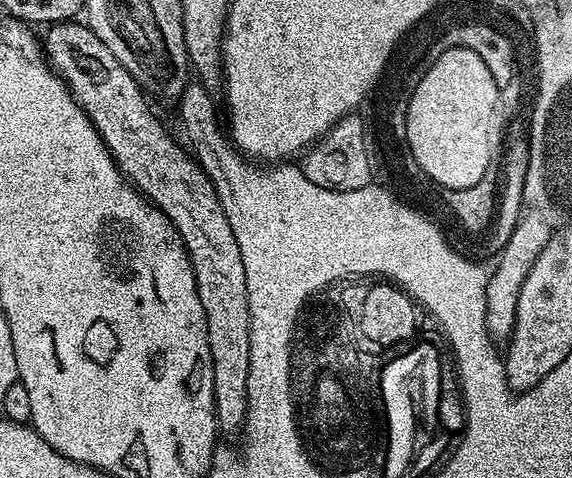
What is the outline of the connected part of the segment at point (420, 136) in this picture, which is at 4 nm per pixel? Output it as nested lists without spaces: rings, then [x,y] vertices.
[[[448,49],[441,56],[436,57],[436,61],[426,70],[424,77],[418,82],[417,88],[412,92],[412,97],[408,104],[408,113],[405,118],[405,136],[404,140],[408,143],[408,150],[412,153],[412,156],[422,171],[429,176],[436,183],[440,183],[444,187],[450,188],[468,188],[474,186],[476,182],[481,181],[482,176],[486,172],[486,168],[491,163],[496,162],[498,159],[494,156],[494,153],[502,148],[502,141],[500,139],[504,136],[504,124],[500,121],[500,116],[496,113],[496,107],[500,104],[500,96],[502,96],[501,88],[495,84],[494,78],[490,76],[490,72],[486,68],[486,63],[482,58],[470,49]]]

